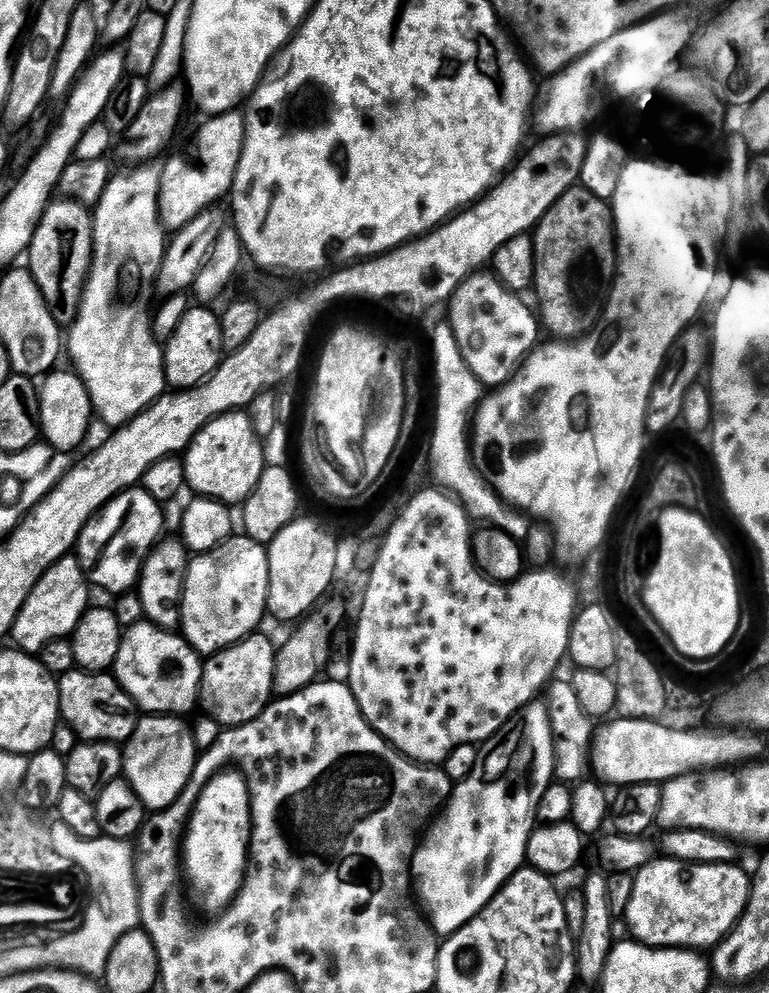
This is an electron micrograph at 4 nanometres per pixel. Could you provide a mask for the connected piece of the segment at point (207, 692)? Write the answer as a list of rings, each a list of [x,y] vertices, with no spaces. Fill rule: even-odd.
[[[253,634],[228,648],[212,653],[203,661],[200,673],[199,707],[225,729],[237,728],[262,714],[273,699],[274,662],[277,645],[261,634]]]

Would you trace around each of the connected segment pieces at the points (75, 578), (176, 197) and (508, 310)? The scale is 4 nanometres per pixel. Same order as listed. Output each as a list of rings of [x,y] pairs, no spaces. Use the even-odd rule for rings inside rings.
[[[69,554],[62,557],[34,586],[34,590],[26,598],[18,618],[12,624],[11,639],[16,639],[15,647],[29,654],[38,654],[51,640],[63,640],[71,637],[78,622],[88,611],[90,585],[88,577],[82,570],[79,559]]]
[[[239,111],[221,112],[220,115],[205,119],[200,133],[196,136],[196,145],[192,148],[192,157],[167,157],[168,165],[160,172],[160,222],[168,230],[185,228],[194,218],[208,208],[219,205],[220,199],[227,197],[232,191],[232,183],[236,177],[236,167],[244,149],[244,116]]]
[[[472,274],[461,279],[456,293],[447,305],[450,327],[460,348],[468,371],[488,390],[496,390],[508,383],[523,365],[526,357],[537,347],[538,316],[519,300],[495,275]]]

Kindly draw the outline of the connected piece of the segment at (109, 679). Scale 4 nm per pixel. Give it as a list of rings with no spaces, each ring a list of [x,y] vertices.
[[[73,670],[59,677],[60,719],[69,724],[84,742],[97,740],[123,745],[131,738],[138,723],[138,709],[132,695],[108,672]]]

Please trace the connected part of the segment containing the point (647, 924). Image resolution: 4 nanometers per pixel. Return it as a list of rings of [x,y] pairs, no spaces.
[[[653,859],[646,867],[635,873],[634,894],[630,896],[630,906],[626,913],[631,939],[647,944],[650,948],[705,950],[704,948],[714,947],[740,923],[741,916],[748,908],[750,879],[748,880],[742,869],[736,868],[735,863],[690,864],[682,860],[664,859]]]

